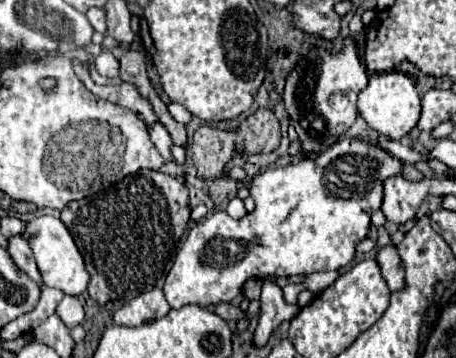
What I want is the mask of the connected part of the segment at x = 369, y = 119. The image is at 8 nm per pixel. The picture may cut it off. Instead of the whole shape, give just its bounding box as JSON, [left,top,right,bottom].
[357,72,421,140]

